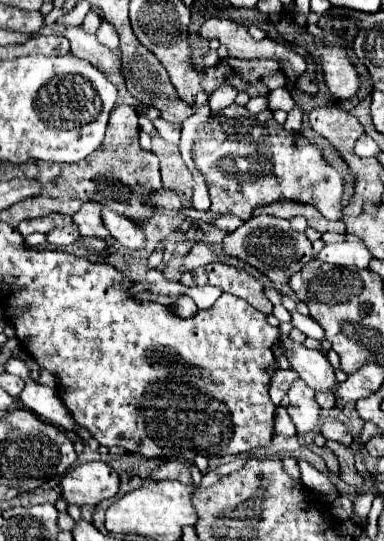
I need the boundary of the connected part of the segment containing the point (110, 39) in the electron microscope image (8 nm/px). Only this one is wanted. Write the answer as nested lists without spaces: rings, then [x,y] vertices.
[[[102,21],[96,37],[98,37],[98,41],[100,41],[102,45],[108,45],[108,49],[118,49],[118,33],[116,33],[116,29],[114,29],[112,25],[108,25],[106,21]]]

